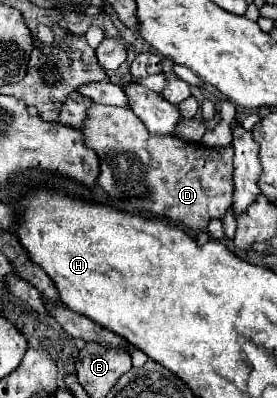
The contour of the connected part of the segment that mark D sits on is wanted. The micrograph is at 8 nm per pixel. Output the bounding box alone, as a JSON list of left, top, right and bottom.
[80,103,232,231]

